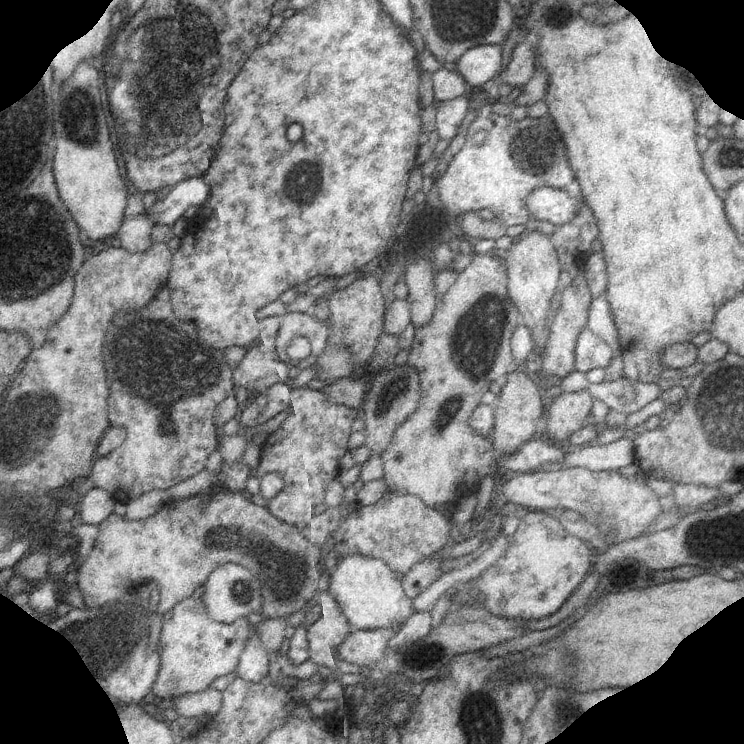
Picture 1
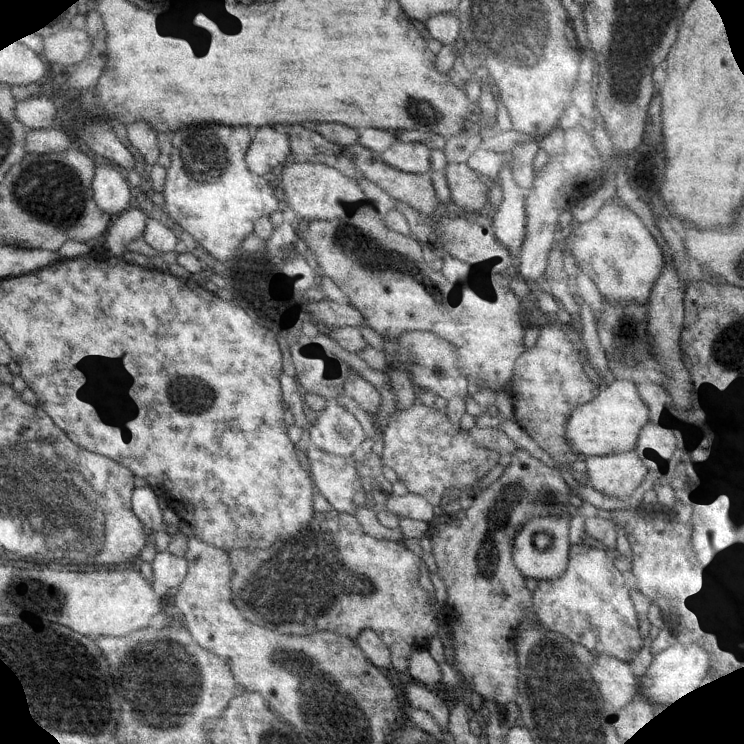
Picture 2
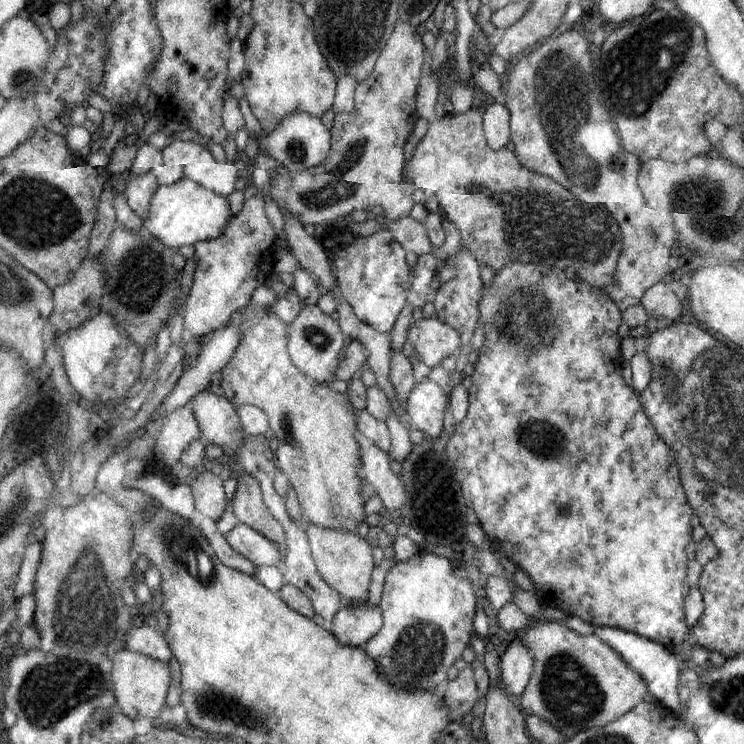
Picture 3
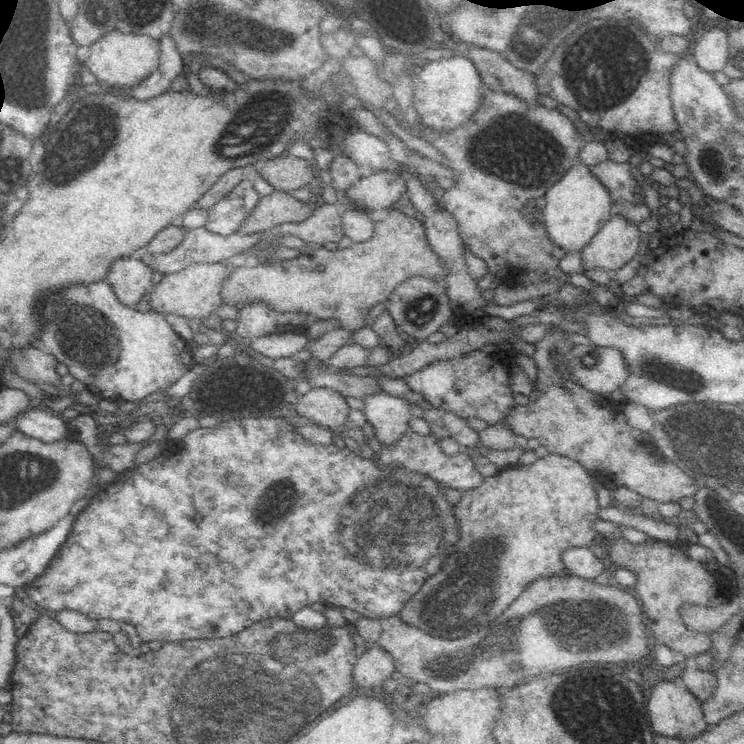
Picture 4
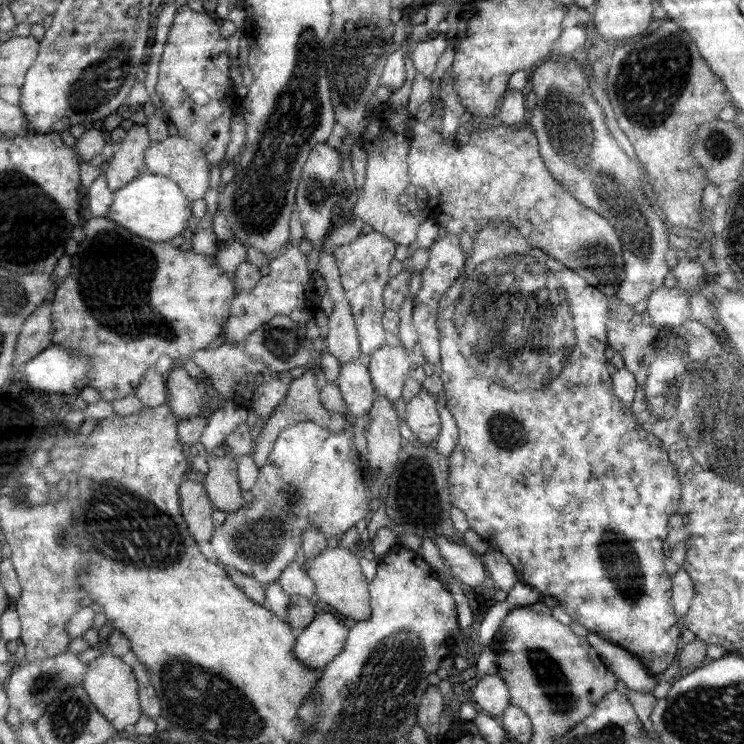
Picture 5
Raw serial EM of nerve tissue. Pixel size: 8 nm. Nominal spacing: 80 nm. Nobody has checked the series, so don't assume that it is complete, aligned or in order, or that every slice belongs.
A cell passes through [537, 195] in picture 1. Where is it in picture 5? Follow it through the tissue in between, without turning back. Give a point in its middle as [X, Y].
[325, 638]

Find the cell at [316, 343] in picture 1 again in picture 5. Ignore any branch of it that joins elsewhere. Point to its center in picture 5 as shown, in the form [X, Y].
[388, 366]

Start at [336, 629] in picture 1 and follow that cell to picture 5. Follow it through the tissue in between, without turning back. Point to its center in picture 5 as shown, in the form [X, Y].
[186, 162]

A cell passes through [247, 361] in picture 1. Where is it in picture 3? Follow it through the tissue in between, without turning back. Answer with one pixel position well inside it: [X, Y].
[456, 303]

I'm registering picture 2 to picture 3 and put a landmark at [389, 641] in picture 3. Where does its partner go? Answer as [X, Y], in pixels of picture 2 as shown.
[234, 141]

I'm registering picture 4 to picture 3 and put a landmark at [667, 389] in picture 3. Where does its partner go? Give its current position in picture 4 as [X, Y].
[289, 645]

